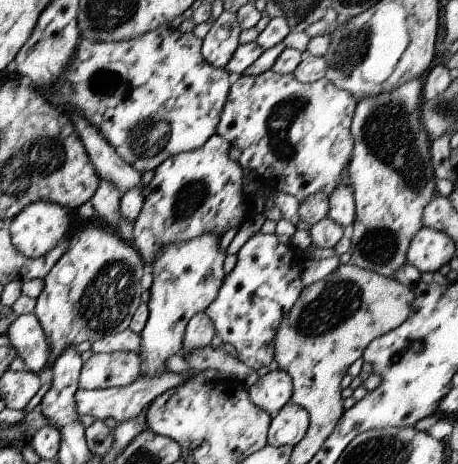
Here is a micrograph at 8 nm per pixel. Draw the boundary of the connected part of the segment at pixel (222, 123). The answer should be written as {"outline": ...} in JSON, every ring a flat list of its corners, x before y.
{"outline":[[274,70,256,76,242,74,230,86,216,131,242,151,238,163,243,170,252,169,261,184,273,191,294,195,300,202,317,191,328,196,342,183,342,171,353,155,351,123,356,104,354,95,338,89,325,77,307,84,298,81,294,74,279,74]]}

